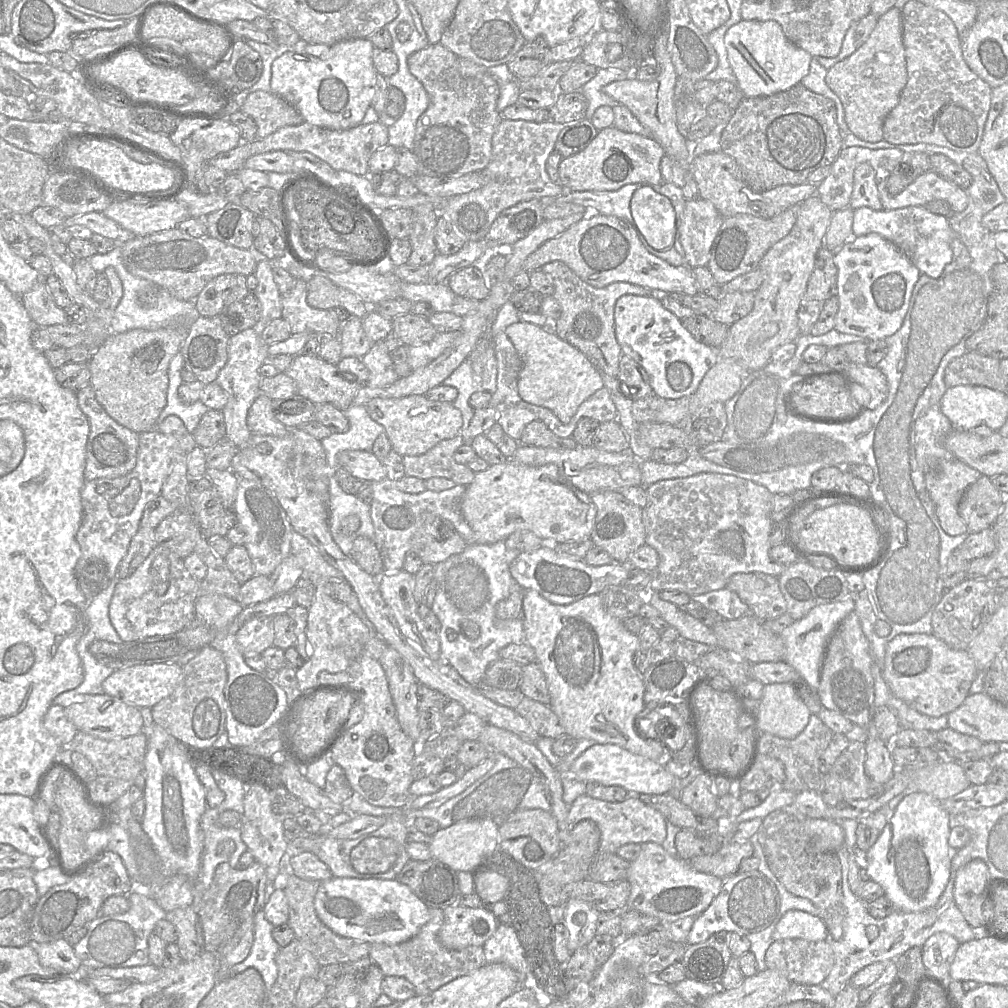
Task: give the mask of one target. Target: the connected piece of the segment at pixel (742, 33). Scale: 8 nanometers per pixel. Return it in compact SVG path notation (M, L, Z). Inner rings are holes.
M741 20L725 34L724 44L737 85L745 98L770 96L798 84L809 73L812 56L794 45L776 21Z

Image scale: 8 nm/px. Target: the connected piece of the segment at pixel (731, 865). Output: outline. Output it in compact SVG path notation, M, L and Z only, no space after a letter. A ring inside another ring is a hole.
M725 841L715 854L693 857L689 863L697 871L726 879L740 870L743 859L754 855L750 841Z

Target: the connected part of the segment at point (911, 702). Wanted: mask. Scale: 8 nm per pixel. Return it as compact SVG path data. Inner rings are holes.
M900 634L887 644L883 678L892 694L918 712L940 717L956 710L970 695L972 683L978 675L973 658L967 650L955 650L934 634Z

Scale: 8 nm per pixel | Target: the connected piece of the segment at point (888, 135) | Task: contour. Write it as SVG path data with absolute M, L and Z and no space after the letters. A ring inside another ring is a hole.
M919 1L907 2L901 13L908 79L898 104L884 120L883 140L895 145L925 143L961 153L977 153L990 109L992 87L965 62L962 37L954 22L945 13Z

